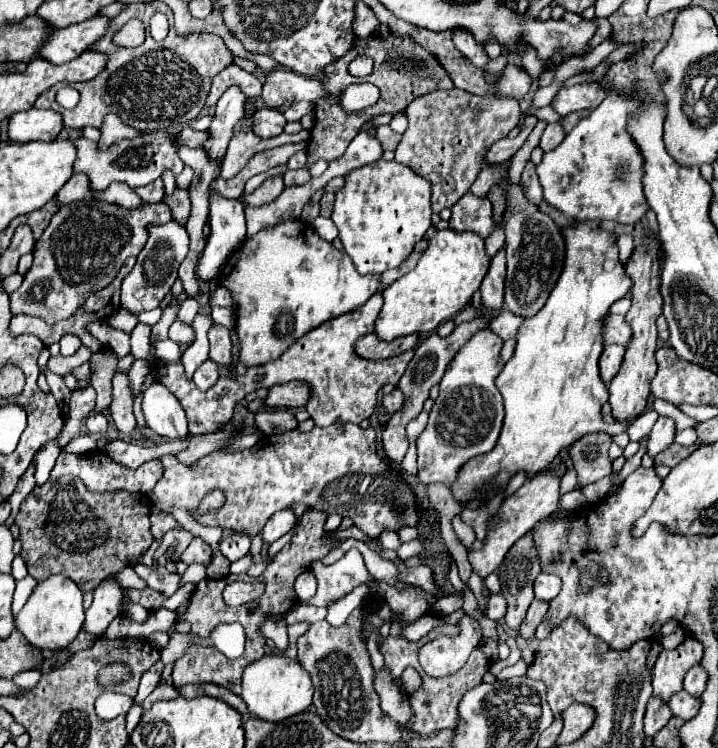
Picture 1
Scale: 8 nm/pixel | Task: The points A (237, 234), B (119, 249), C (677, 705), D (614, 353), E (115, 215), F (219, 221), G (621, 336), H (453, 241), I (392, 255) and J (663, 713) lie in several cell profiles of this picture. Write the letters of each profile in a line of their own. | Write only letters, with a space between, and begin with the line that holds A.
A F
B E
C
D
G
H
I
J

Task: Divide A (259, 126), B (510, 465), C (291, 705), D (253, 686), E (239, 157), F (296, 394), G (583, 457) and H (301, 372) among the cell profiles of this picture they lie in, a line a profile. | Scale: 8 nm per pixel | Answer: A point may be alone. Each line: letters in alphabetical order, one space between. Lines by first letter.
A
B
C D
E
F
G
H

